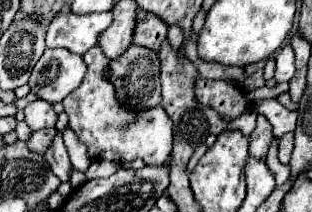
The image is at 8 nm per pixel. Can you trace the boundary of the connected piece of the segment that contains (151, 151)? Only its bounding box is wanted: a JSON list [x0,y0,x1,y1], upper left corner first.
[63,45,173,165]

